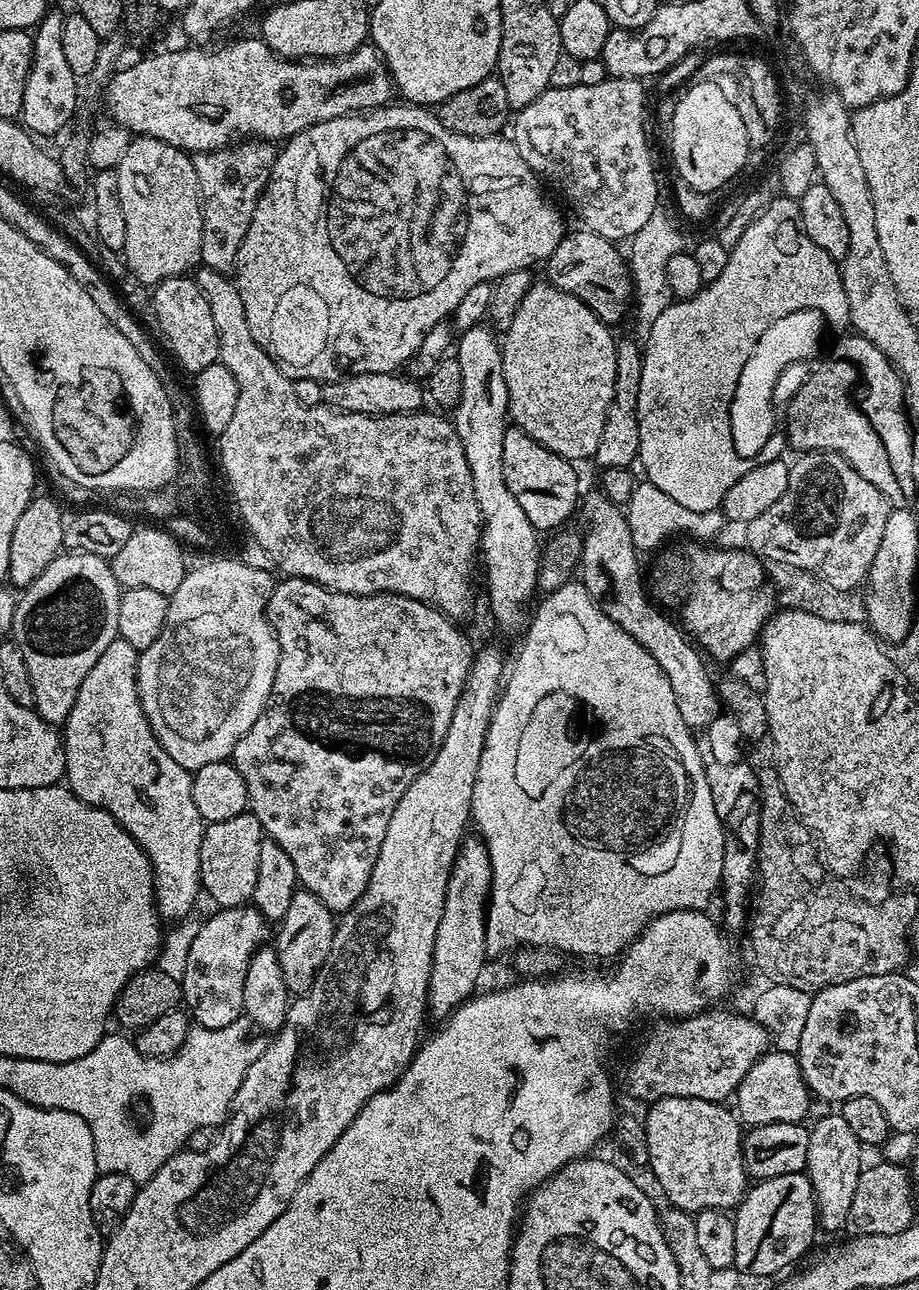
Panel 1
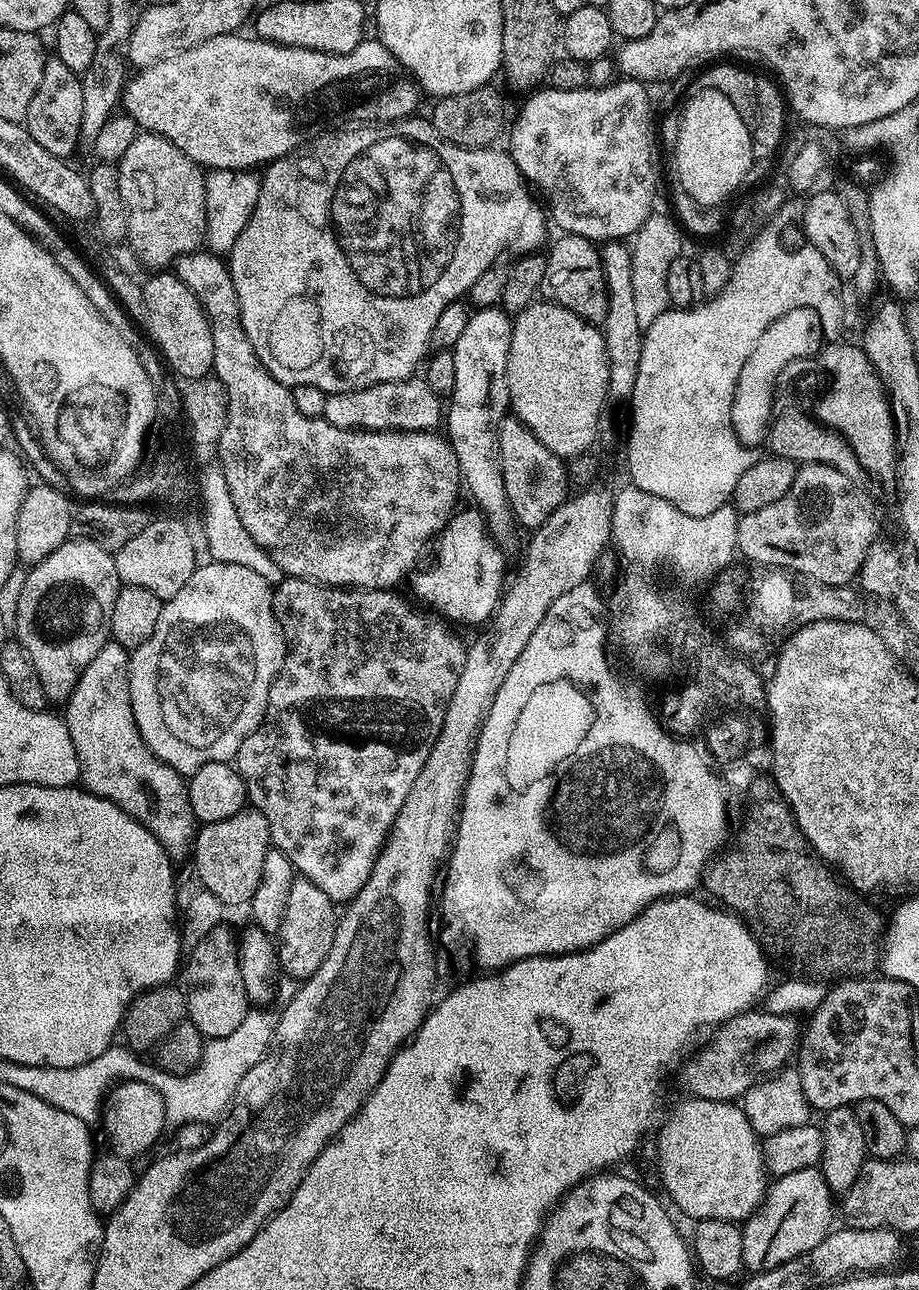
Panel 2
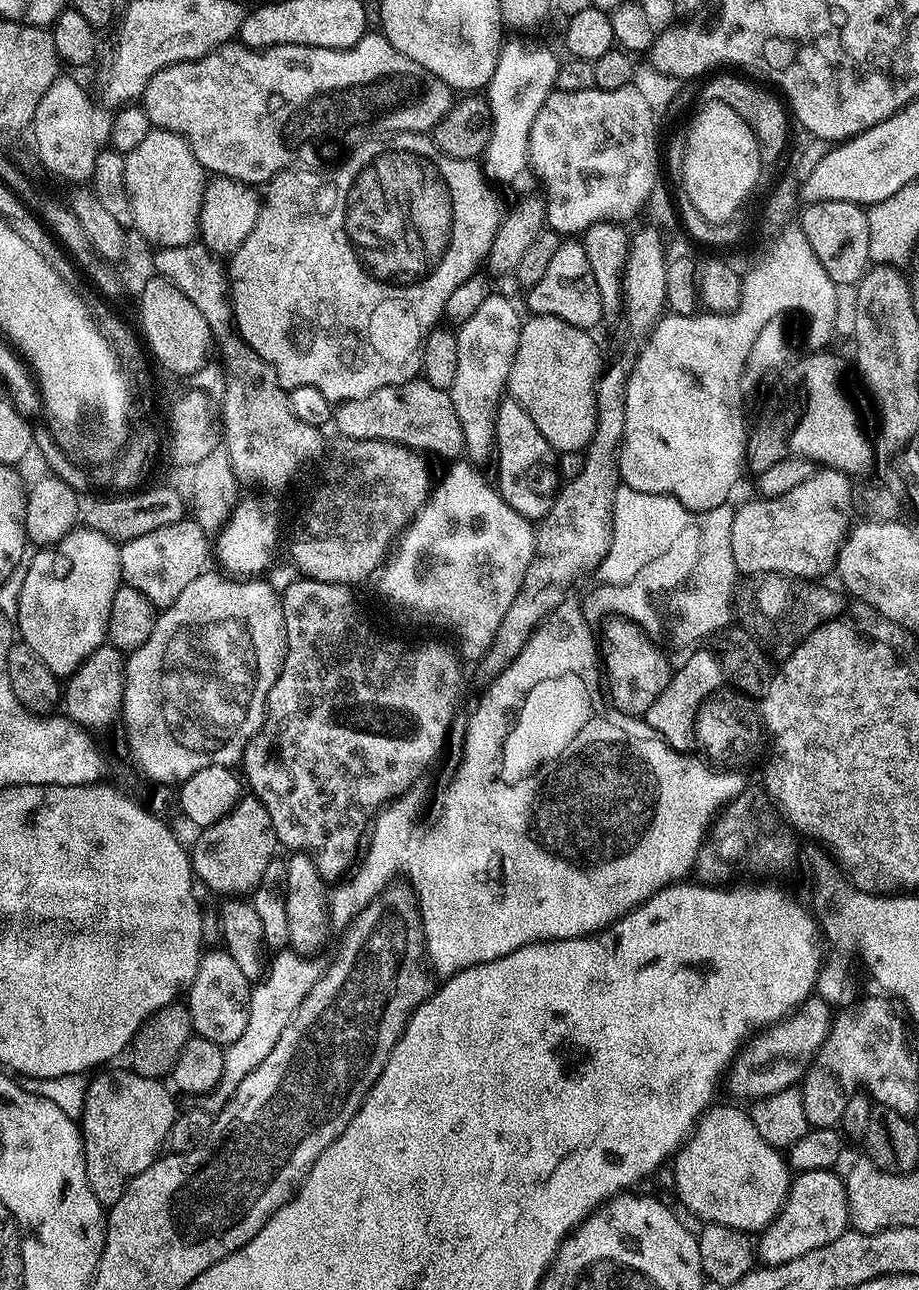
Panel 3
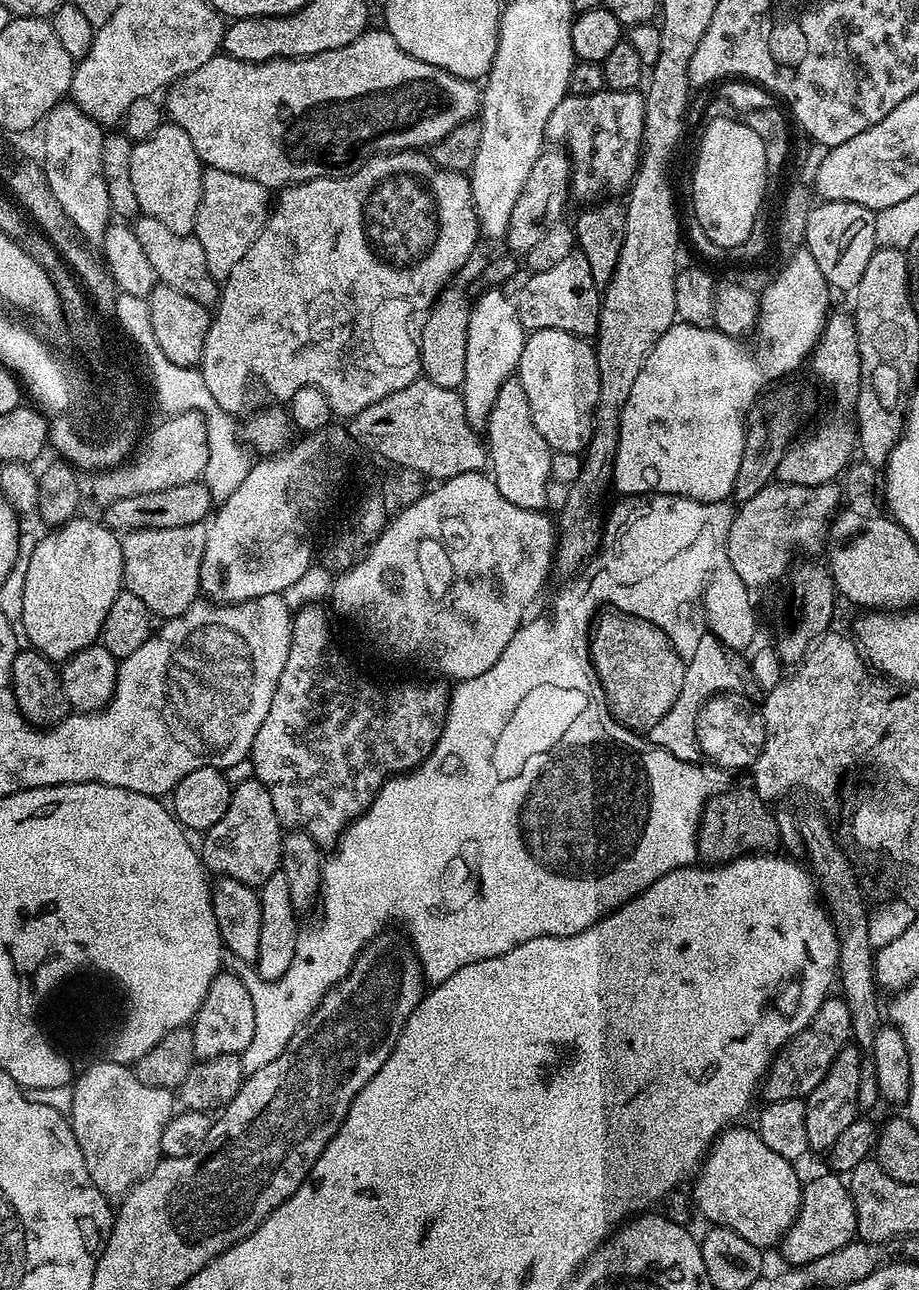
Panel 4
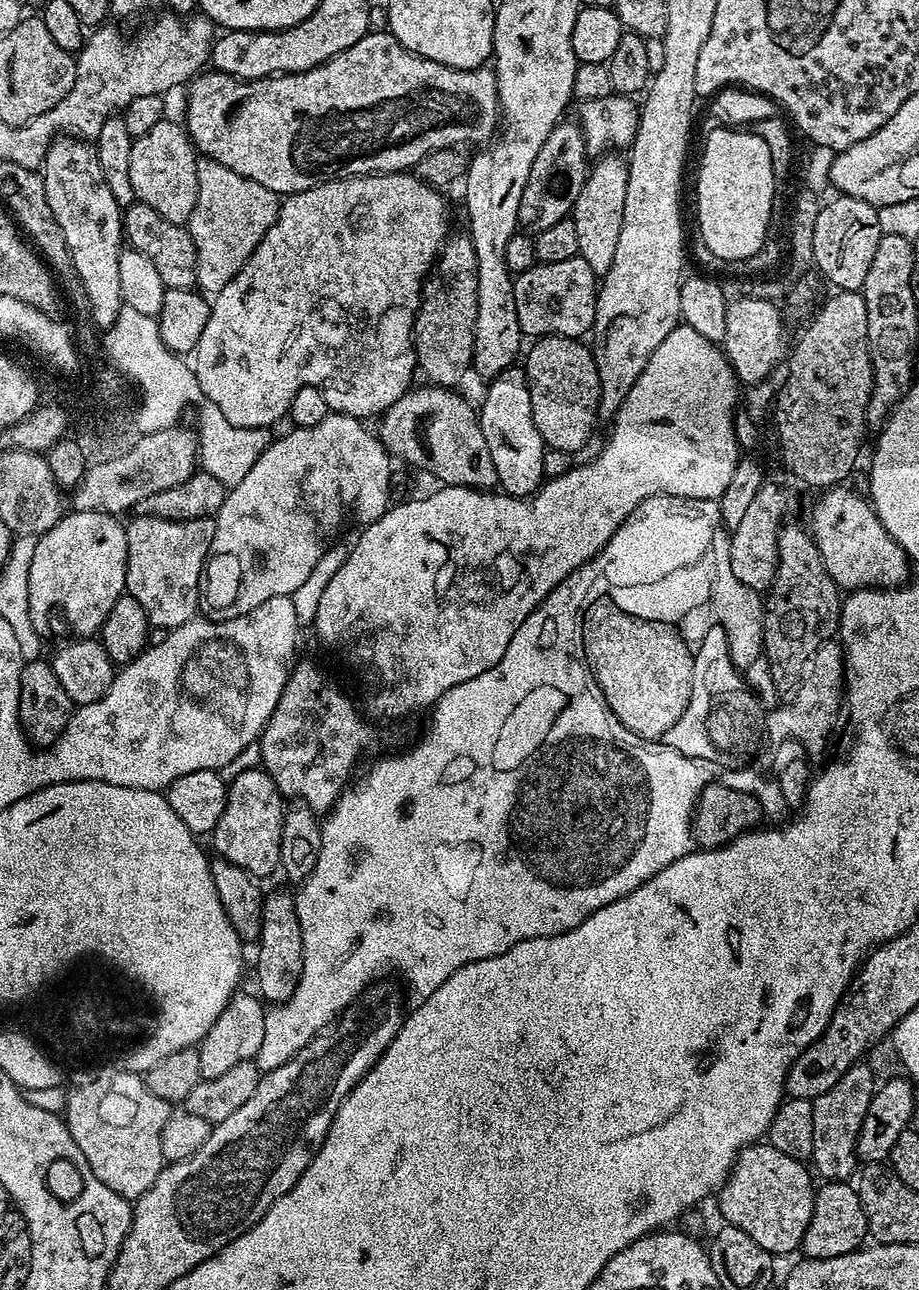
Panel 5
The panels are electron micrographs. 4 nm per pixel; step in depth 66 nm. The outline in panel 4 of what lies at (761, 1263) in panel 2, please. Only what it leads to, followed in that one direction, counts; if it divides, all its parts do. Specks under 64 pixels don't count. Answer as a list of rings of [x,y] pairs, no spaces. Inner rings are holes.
[[[827,1175],[816,1176],[809,1184],[807,1181],[803,1185],[796,1221],[778,1245],[778,1252],[784,1255],[785,1265],[808,1264],[814,1258],[820,1258],[822,1254],[830,1254],[857,1239],[856,1211],[847,1183],[839,1175]]]

